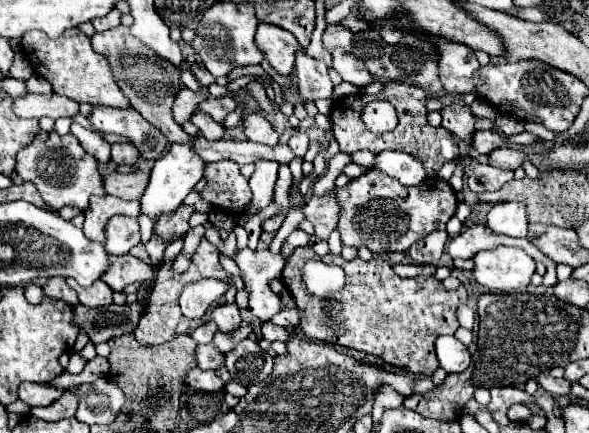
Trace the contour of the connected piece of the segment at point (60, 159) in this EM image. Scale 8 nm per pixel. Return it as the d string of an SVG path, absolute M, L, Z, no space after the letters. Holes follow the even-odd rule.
M40 131L34 137L34 143L30 143L30 147L18 151L16 171L24 181L34 183L42 199L56 211L66 205L80 207L84 211L92 195L106 195L102 187L102 175L98 173L98 161L82 149L82 145L78 143L78 139L74 139L72 133L60 137L56 131ZM40 159L48 159L46 169L38 169Z

